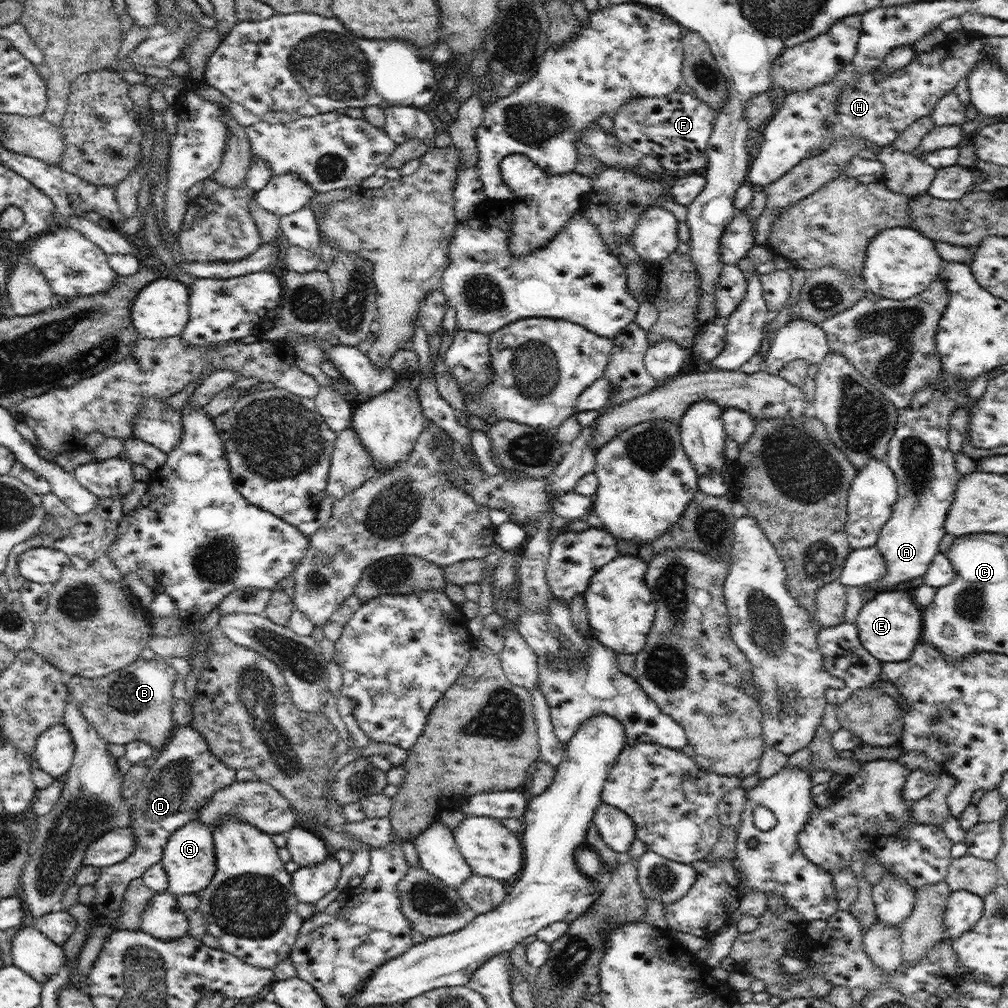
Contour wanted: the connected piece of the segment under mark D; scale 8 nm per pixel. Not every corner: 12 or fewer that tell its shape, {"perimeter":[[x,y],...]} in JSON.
{"perimeter":[[192,724],[155,754],[130,813],[135,851],[102,867],[91,926],[123,897],[237,769]]}

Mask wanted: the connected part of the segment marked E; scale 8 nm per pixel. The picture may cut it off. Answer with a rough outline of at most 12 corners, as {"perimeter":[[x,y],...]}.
{"perimeter":[[906,590],[868,597],[856,625],[885,663],[922,641],[922,608]]}

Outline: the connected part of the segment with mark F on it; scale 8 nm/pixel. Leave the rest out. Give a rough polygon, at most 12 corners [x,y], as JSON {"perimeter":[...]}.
{"perimeter":[[695,92],[634,97],[618,140],[665,173],[707,166],[715,111]]}

